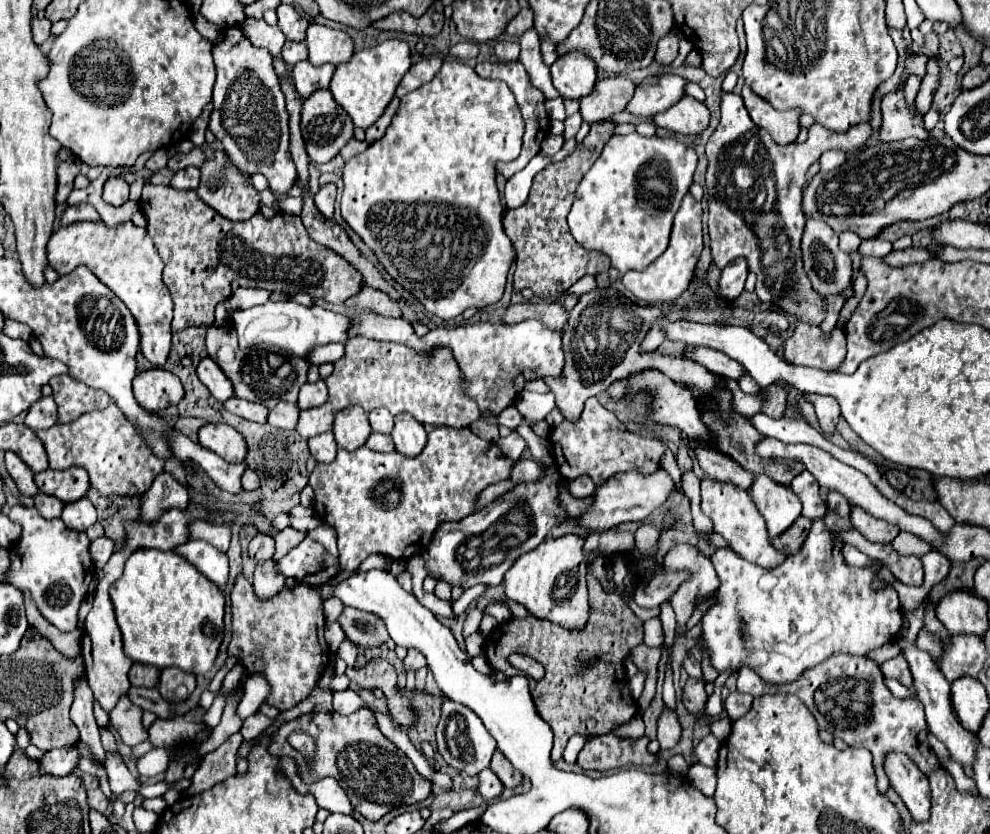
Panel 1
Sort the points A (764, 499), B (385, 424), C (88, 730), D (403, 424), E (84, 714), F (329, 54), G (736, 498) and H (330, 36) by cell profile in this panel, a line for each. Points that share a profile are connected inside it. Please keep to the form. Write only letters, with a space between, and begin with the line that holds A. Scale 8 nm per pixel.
A
B
C E
D
F H
G

